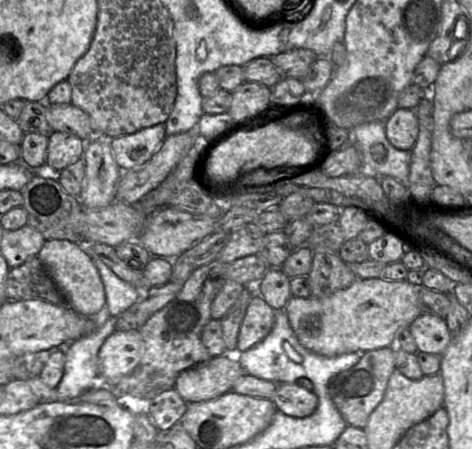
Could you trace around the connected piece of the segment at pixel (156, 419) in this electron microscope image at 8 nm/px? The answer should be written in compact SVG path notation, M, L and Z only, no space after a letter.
M174 388L159 391L146 403L146 414L160 433L166 433L180 422L187 403Z

